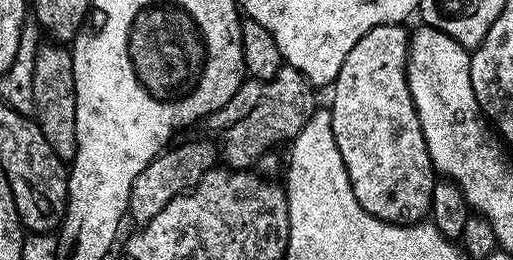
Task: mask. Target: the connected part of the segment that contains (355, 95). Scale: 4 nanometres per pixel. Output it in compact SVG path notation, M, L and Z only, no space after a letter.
M403 24L373 26L373 30L369 30L369 34L365 34L353 50L349 50L333 85L335 97L331 100L329 113L333 138L337 142L337 150L341 150L357 202L361 202L369 214L390 224L420 223L430 213L431 195L437 179L407 81L409 32L405 29Z

